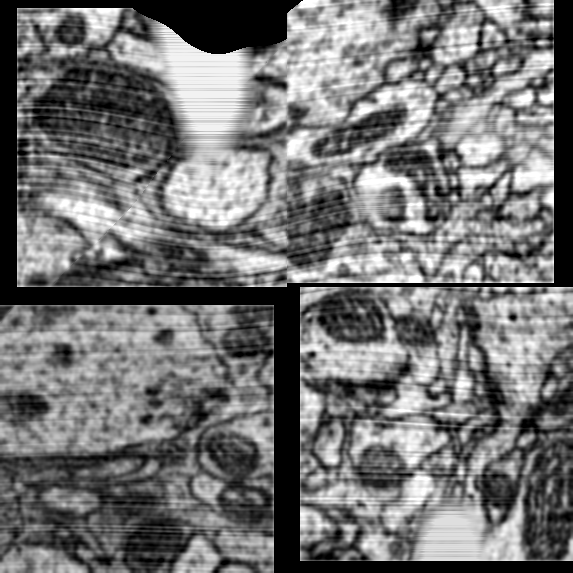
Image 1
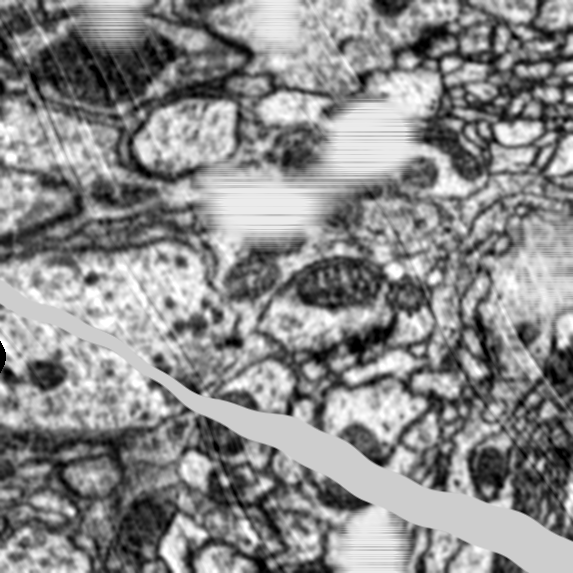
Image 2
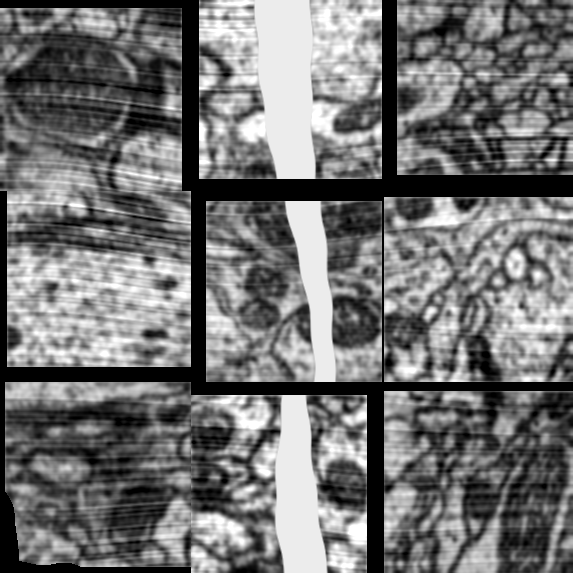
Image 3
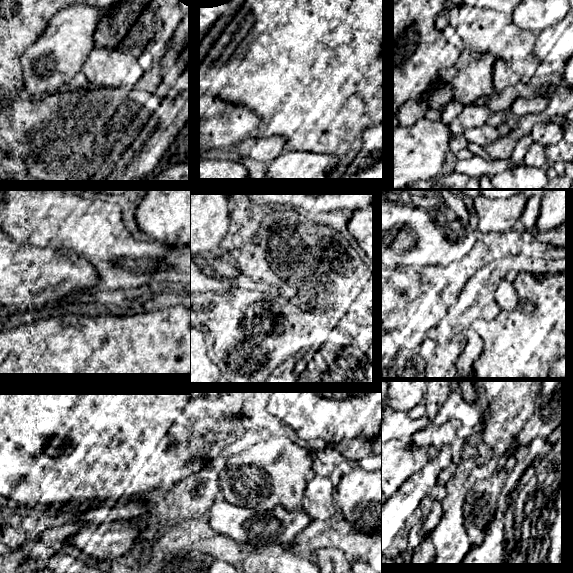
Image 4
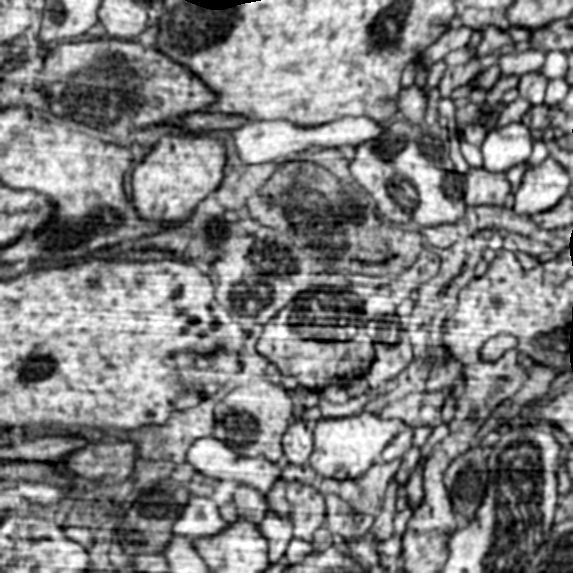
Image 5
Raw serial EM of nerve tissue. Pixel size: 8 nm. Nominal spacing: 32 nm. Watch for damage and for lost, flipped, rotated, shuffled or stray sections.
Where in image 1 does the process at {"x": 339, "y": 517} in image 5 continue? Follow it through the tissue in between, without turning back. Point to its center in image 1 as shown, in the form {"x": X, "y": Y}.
{"x": 387, "y": 552}

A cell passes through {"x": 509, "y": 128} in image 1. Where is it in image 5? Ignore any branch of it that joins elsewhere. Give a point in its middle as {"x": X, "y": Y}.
{"x": 514, "y": 112}

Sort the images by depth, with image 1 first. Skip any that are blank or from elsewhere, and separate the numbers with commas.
1, 3, 4, 2, 5

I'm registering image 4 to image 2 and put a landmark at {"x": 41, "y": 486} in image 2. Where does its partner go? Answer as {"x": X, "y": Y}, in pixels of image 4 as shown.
{"x": 57, "y": 551}

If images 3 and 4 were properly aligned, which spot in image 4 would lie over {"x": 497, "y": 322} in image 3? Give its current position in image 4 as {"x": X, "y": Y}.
{"x": 489, "y": 351}

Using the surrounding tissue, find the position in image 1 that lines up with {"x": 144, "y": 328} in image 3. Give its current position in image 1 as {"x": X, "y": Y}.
{"x": 146, "y": 385}

